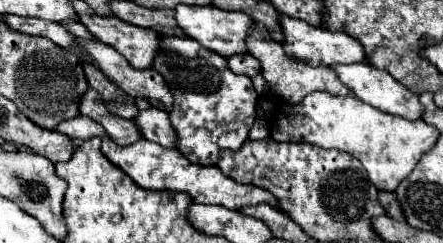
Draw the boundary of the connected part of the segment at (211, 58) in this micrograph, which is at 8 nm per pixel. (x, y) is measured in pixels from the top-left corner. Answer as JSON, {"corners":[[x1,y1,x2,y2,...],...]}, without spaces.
{"corners":[[161,35,153,69,165,79,173,93,169,119,177,133,177,149,191,163,215,165,221,149,235,151,247,141,247,133,255,121,259,95,255,93,251,79,229,71,227,61,221,55,201,47,195,39]]}

